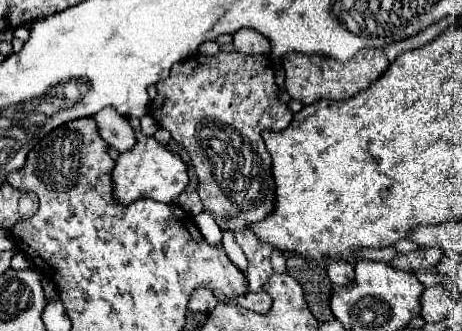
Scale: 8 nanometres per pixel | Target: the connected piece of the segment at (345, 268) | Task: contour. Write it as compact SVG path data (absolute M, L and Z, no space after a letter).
M331 260L327 264L327 274L329 274L329 280L335 284L335 286L349 286L353 282L353 276L355 276L355 268L351 262L345 262L345 260Z

